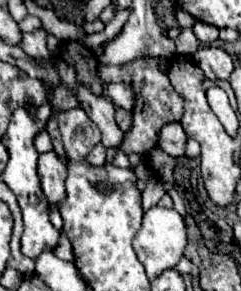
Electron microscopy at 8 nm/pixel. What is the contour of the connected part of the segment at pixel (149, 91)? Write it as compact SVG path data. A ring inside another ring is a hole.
M135 58L133 62L127 62L123 66L99 68L99 76L103 82L105 80L107 82L127 82L135 92L135 104L132 110L133 124L131 130L125 134L125 140L119 148L125 154L149 152L149 148L157 144L159 130L169 122L179 122L183 116L183 98L175 92L167 74L159 68L159 62L161 62L159 58Z

